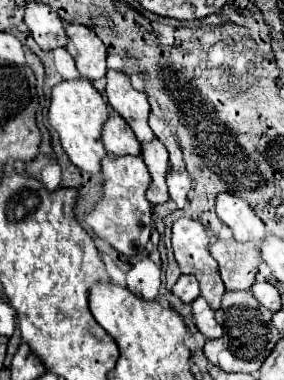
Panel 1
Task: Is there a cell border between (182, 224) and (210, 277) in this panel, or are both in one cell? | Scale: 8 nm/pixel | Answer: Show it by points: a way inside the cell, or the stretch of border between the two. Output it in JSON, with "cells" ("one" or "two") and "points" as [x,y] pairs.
{"cells":"one","points":[[178,231],[197,254]]}

